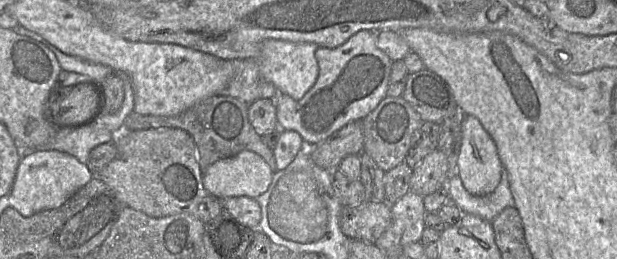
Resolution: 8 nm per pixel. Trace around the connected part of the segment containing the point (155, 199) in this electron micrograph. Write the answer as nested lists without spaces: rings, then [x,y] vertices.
[[[160,127],[114,133],[117,156],[98,174],[124,205],[153,218],[175,214],[197,215],[198,206],[209,195],[197,160],[192,136],[180,128]]]

